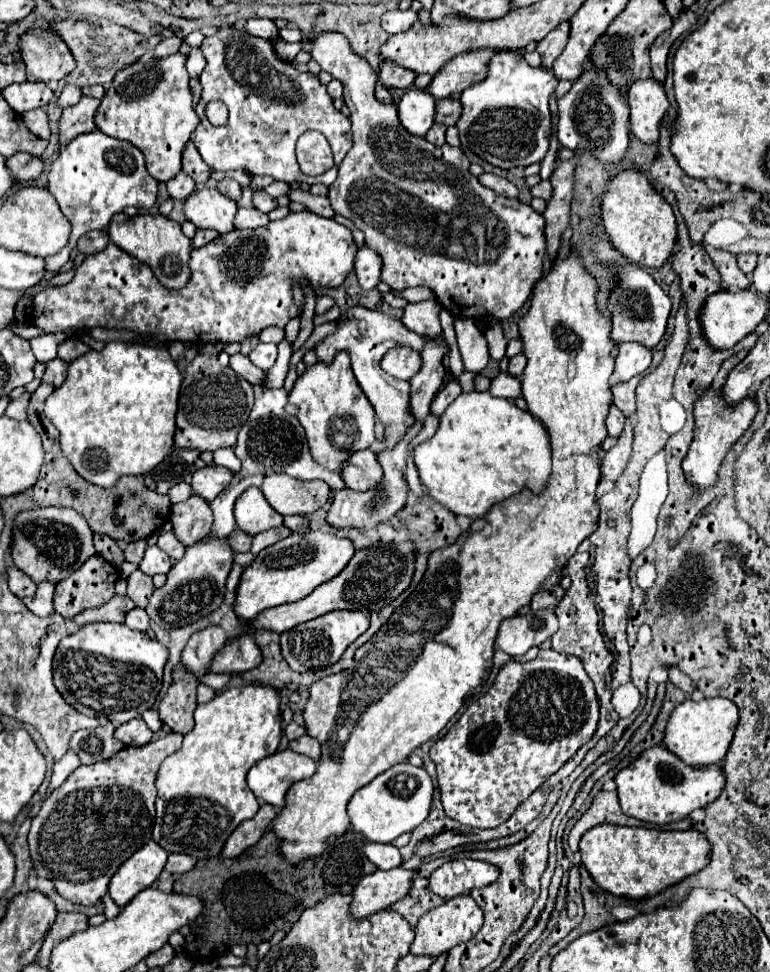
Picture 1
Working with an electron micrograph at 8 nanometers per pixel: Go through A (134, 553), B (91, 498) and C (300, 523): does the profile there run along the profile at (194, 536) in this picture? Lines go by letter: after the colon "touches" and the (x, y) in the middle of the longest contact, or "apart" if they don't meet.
A: apart
B: touches (170, 512)
C: apart

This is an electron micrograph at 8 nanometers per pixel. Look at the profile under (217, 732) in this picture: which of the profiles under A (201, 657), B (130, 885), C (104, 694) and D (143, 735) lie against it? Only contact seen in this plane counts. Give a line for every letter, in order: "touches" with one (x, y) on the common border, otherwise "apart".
A: apart
B: touches (160, 845)
C: apart
D: apart

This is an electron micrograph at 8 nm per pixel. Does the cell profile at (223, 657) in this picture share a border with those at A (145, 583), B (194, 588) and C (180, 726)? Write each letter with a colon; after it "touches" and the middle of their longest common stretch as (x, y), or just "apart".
A: apart
B: apart
C: apart

